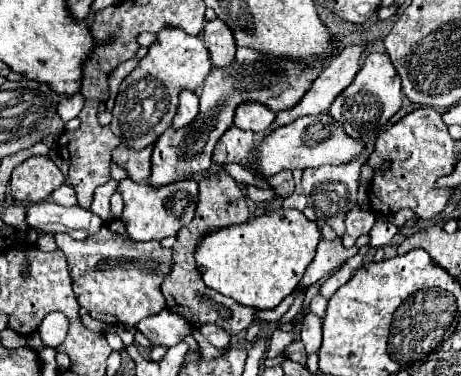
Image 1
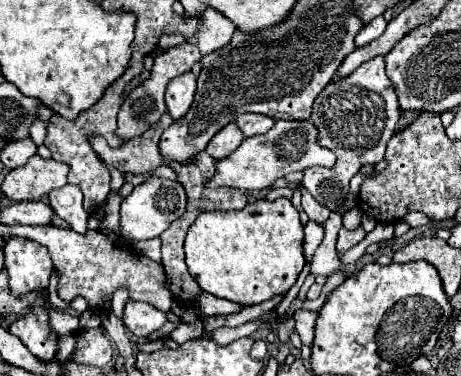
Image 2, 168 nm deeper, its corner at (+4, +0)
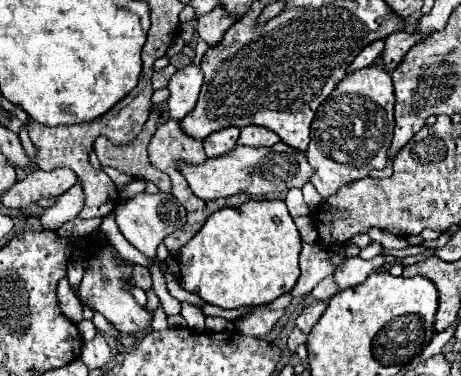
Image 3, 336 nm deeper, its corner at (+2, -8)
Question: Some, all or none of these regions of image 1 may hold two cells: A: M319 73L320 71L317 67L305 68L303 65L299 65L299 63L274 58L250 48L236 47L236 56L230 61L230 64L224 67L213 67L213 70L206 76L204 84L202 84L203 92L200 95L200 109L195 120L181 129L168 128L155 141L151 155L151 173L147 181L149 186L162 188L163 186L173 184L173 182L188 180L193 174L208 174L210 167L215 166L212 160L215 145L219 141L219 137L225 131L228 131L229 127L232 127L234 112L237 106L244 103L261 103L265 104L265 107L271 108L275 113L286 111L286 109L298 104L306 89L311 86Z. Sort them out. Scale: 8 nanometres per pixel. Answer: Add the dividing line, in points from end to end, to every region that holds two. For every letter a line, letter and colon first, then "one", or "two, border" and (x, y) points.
A: one

